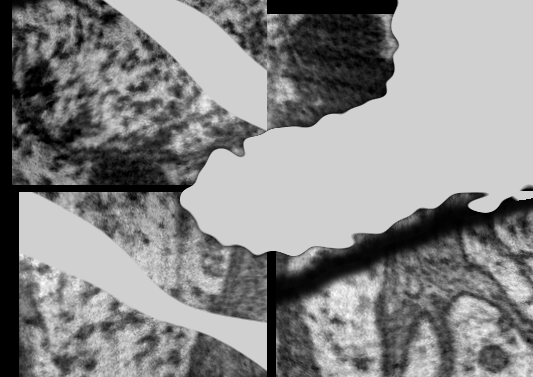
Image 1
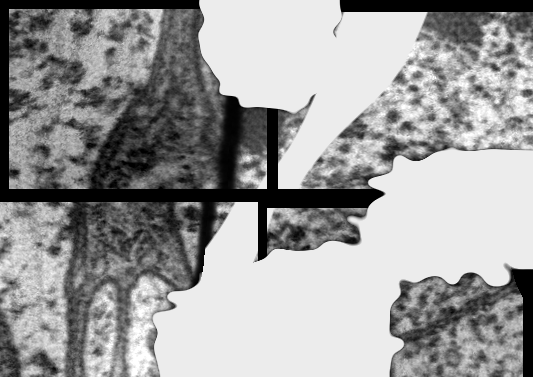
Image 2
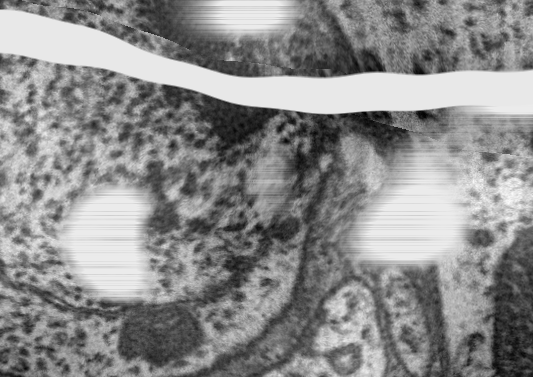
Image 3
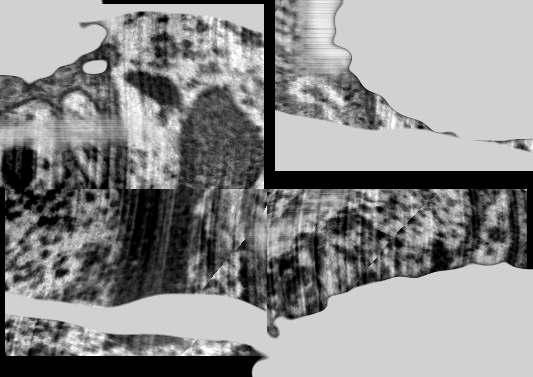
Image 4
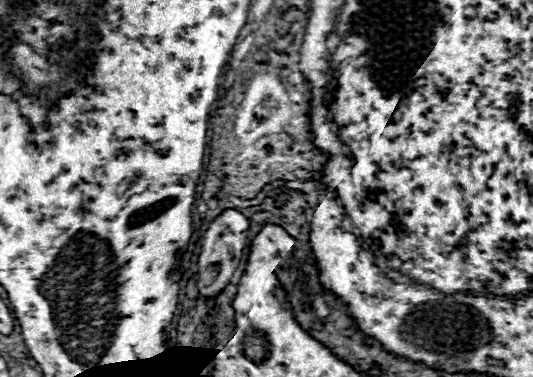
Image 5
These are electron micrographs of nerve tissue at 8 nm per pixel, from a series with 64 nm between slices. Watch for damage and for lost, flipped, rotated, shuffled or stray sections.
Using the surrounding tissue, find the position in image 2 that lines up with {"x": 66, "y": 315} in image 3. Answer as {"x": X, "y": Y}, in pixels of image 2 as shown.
{"x": 442, "y": 330}

